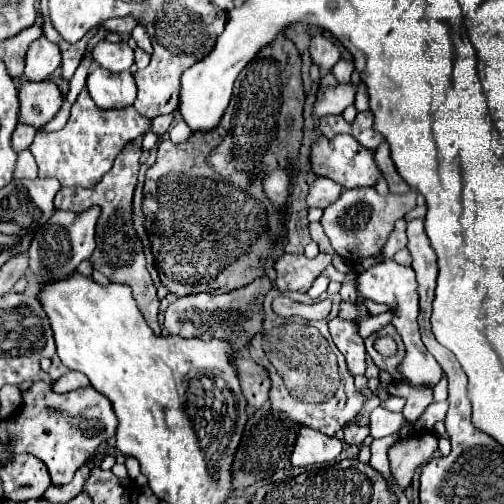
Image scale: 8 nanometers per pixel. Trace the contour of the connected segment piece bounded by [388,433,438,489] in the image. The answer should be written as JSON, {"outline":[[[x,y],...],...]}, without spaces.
{"outline":[[[418,433],[392,445],[392,449],[388,451],[390,469],[402,489],[410,485],[414,471],[420,465],[424,465],[434,455],[436,449],[438,449],[438,437],[434,437],[434,433]]]}

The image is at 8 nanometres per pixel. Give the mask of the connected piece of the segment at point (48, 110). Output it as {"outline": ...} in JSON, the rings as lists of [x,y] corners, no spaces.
{"outline":[[[26,81],[20,87],[20,123],[42,127],[62,107],[62,93],[52,81]]]}

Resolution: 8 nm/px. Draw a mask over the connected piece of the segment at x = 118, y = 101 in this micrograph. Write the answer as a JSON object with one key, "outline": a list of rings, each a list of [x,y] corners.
{"outline":[[[96,67],[90,71],[86,79],[86,87],[98,107],[104,109],[116,109],[116,107],[128,107],[136,101],[136,83],[130,71],[122,73],[110,73],[102,67]]]}

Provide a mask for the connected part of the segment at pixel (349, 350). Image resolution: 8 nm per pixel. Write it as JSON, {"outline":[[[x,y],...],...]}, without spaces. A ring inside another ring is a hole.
{"outline":[[[338,317],[328,321],[328,327],[334,339],[334,345],[346,357],[348,371],[352,375],[364,375],[366,349],[364,349],[364,339],[358,335],[358,327],[352,321],[342,321]]]}

